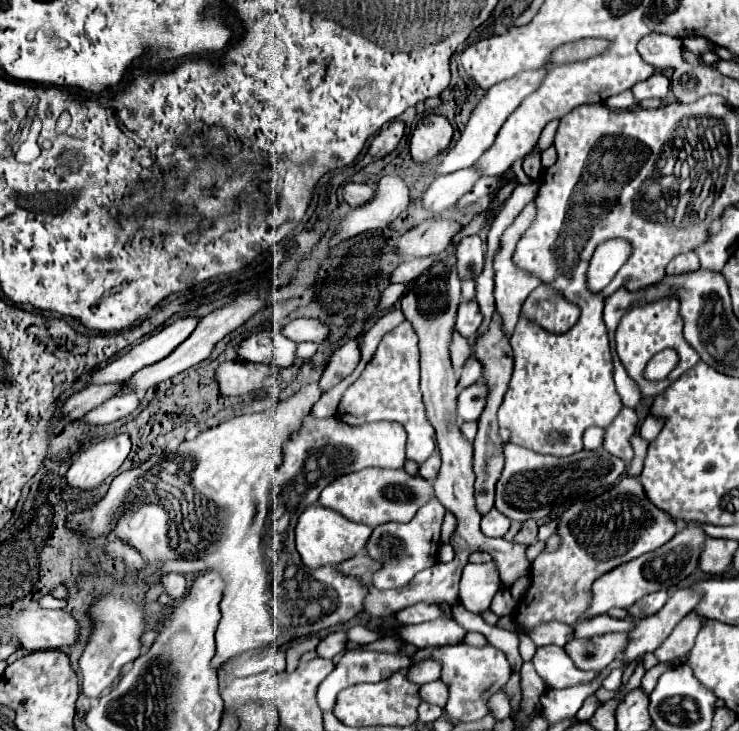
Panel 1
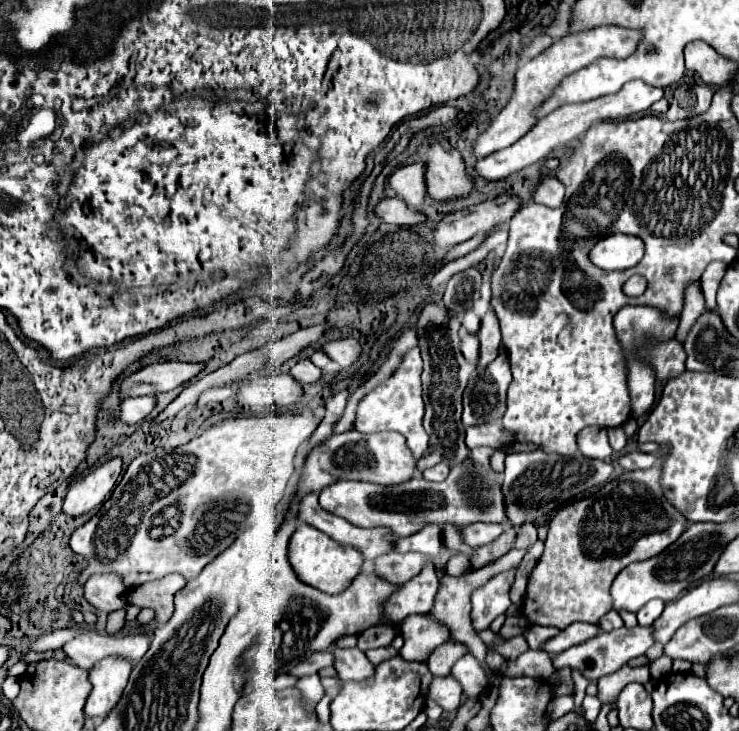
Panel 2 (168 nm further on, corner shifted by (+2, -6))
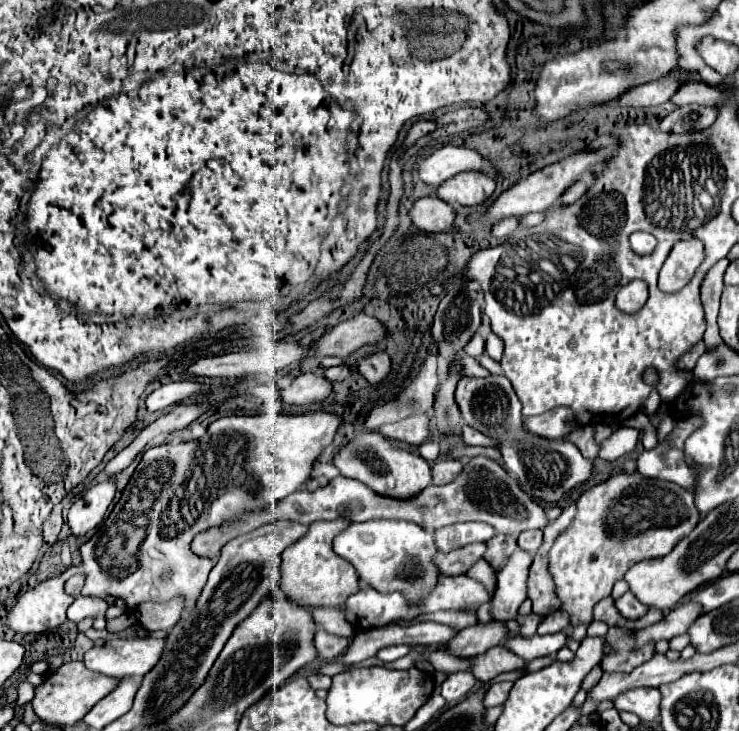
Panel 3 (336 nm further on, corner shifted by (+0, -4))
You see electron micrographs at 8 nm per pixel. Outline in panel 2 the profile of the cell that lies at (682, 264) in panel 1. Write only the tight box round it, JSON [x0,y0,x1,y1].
[677,280,705,342]

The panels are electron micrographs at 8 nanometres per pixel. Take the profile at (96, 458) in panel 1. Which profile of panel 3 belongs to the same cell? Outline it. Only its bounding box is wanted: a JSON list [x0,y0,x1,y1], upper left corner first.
[67,480,115,536]

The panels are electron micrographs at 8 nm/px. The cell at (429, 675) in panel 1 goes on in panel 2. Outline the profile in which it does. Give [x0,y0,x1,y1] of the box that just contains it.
[427,642,467,676]

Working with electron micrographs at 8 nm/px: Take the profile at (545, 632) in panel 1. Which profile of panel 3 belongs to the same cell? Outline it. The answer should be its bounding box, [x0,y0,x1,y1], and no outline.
[537,610,571,634]

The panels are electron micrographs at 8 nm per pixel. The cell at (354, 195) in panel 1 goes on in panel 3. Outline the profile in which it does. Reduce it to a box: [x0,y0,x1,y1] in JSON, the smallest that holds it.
[411,196,455,232]

